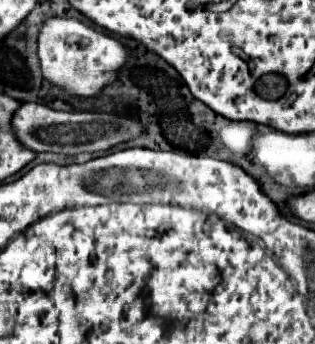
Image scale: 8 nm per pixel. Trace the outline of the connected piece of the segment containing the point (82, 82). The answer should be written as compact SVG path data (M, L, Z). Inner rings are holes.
M50 18L44 22L40 36L38 36L38 58L42 64L42 74L46 80L50 80L52 84L68 90L70 94L76 96L94 96L98 94L106 84L110 84L116 78L118 68L126 62L128 58L128 50L116 42L112 36L96 32L94 28L82 24L80 20L72 20L72 18Z

